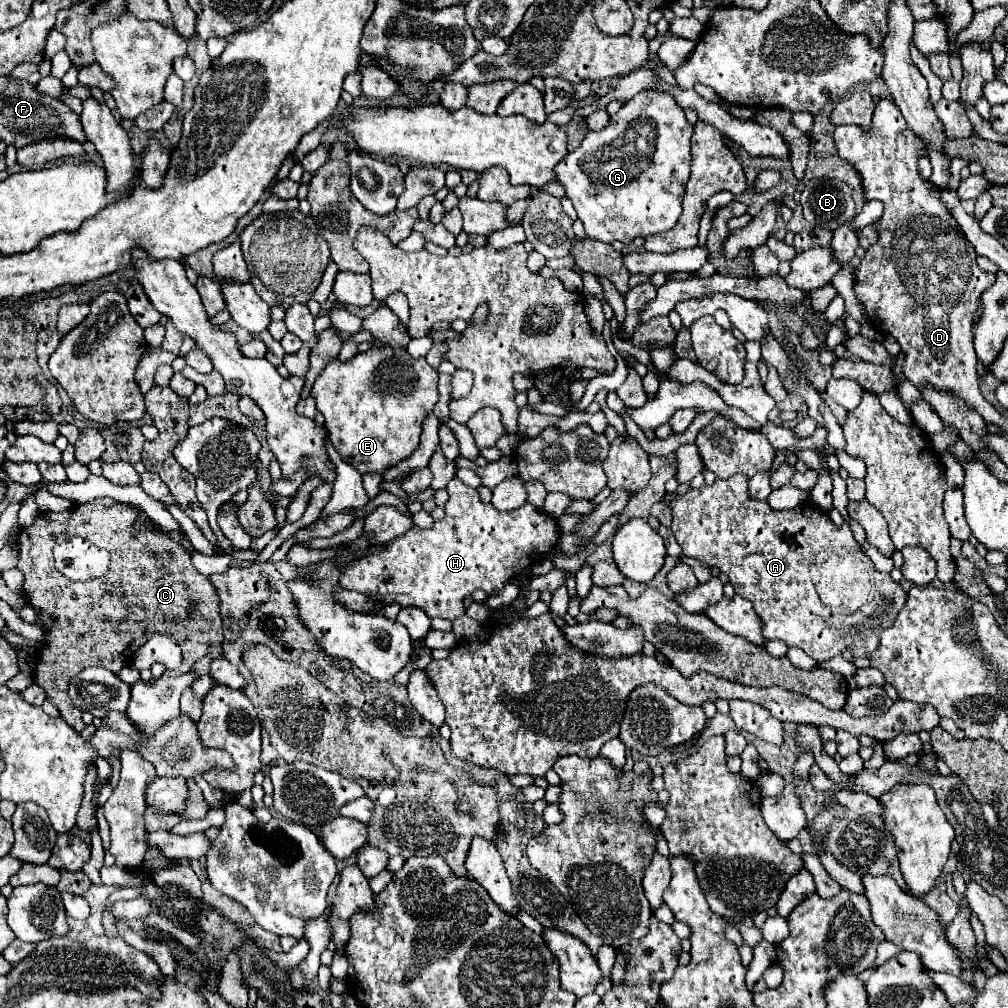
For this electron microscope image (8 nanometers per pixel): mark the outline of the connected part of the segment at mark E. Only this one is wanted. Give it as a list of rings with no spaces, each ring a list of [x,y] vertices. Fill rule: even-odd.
[[[370,348],[348,362],[332,358],[310,396],[324,414],[328,438],[342,460],[360,474],[384,474],[418,450],[422,422],[438,402],[438,372],[426,358],[412,358],[406,348]]]

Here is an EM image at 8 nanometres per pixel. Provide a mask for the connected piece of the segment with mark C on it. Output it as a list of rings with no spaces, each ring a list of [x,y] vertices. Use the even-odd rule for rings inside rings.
[[[100,498],[84,504],[72,504],[68,510],[56,516],[40,516],[30,528],[22,528],[18,534],[18,570],[24,572],[24,594],[36,612],[36,626],[44,630],[42,646],[36,654],[36,666],[32,672],[34,684],[42,686],[46,698],[60,710],[60,716],[80,734],[84,730],[82,712],[74,708],[68,698],[68,682],[86,666],[104,666],[116,674],[128,666],[136,650],[150,638],[150,634],[172,634],[182,646],[184,662],[178,672],[166,670],[168,676],[186,674],[200,658],[208,654],[210,646],[222,644],[222,618],[218,610],[216,592],[204,574],[200,574],[192,562],[190,554],[180,542],[174,542],[160,530],[138,526],[136,520],[142,516],[140,508],[134,504],[116,502],[112,498]],[[74,536],[82,536],[96,546],[106,546],[108,550],[108,572],[102,578],[90,582],[68,580],[54,568],[54,546],[68,542]]]

